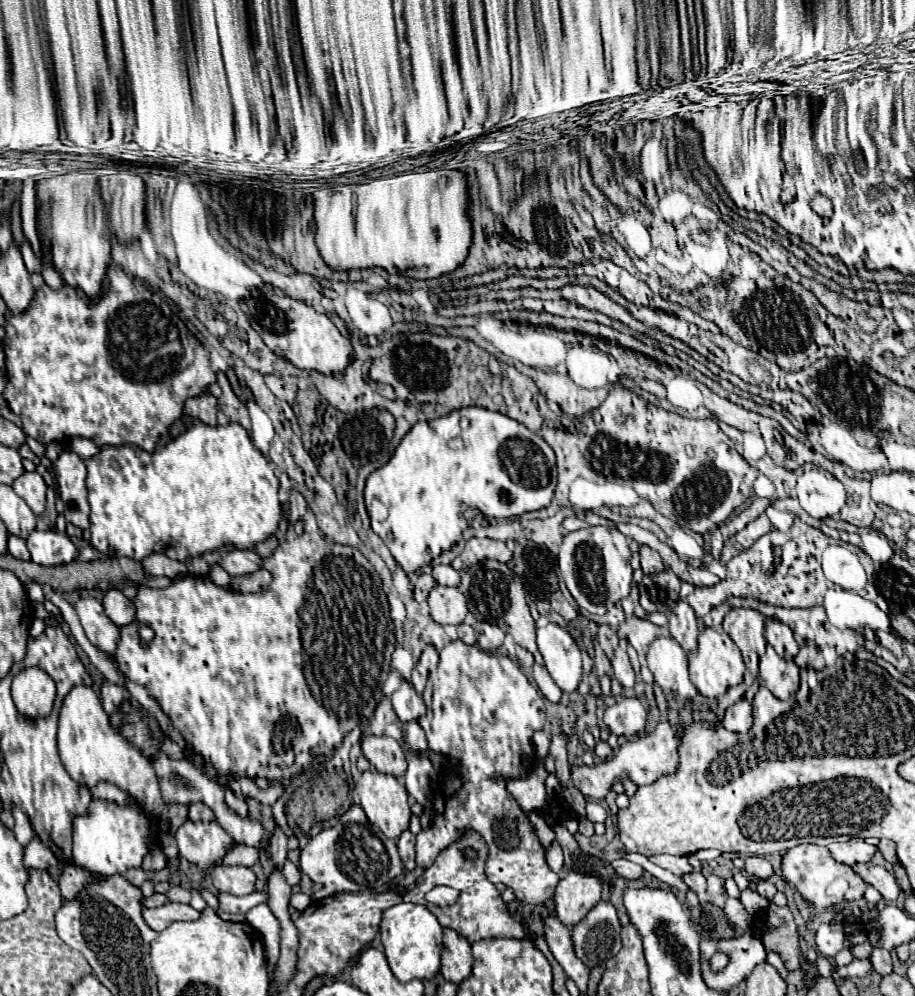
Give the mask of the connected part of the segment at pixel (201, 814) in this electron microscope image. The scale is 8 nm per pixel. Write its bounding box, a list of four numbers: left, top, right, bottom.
[188,803,214,823]

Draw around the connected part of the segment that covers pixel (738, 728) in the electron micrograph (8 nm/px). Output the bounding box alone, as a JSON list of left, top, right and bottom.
[722,697,752,733]

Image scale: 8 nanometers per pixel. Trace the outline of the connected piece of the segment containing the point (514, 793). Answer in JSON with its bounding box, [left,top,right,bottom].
[506,767,550,813]

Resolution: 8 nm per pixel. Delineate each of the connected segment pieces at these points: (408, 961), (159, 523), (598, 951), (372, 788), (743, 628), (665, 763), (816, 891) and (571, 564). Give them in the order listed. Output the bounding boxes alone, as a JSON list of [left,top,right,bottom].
[[380,903,442,979],[84,423,282,561],[572,901,622,969],[356,769,412,839],[724,609,764,686],[570,721,680,799],[782,845,866,909],[558,527,632,615]]

